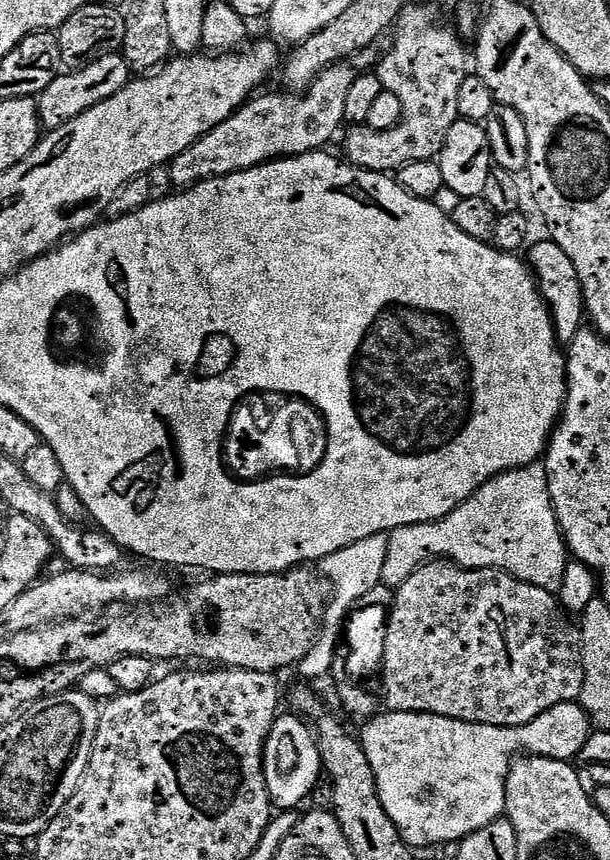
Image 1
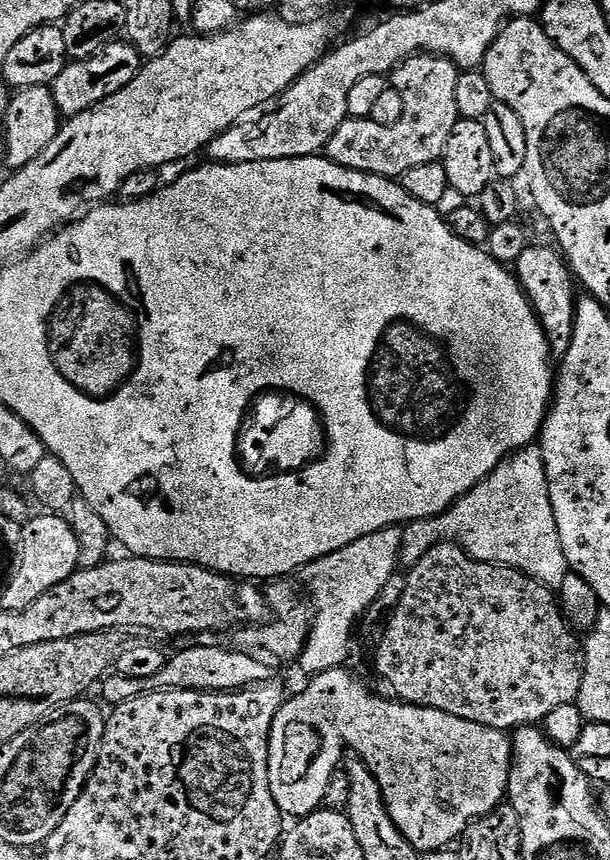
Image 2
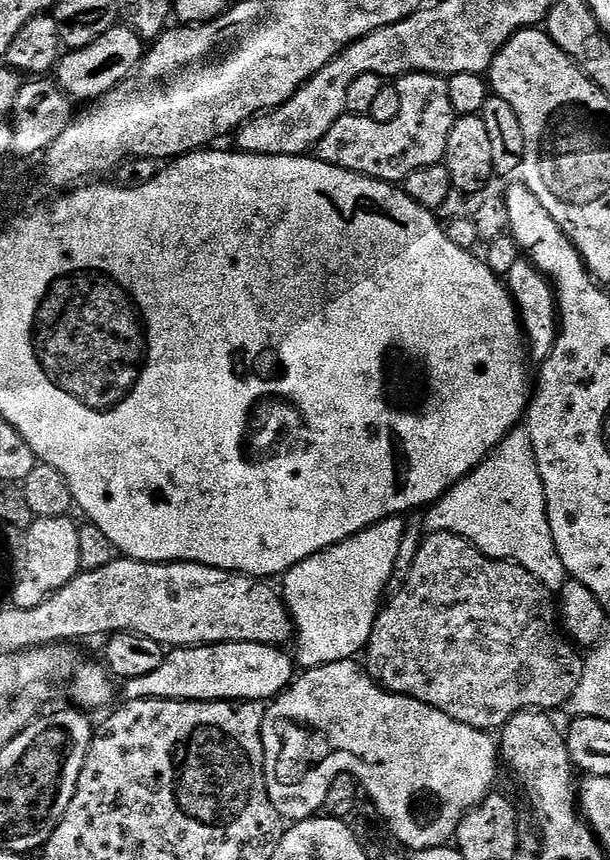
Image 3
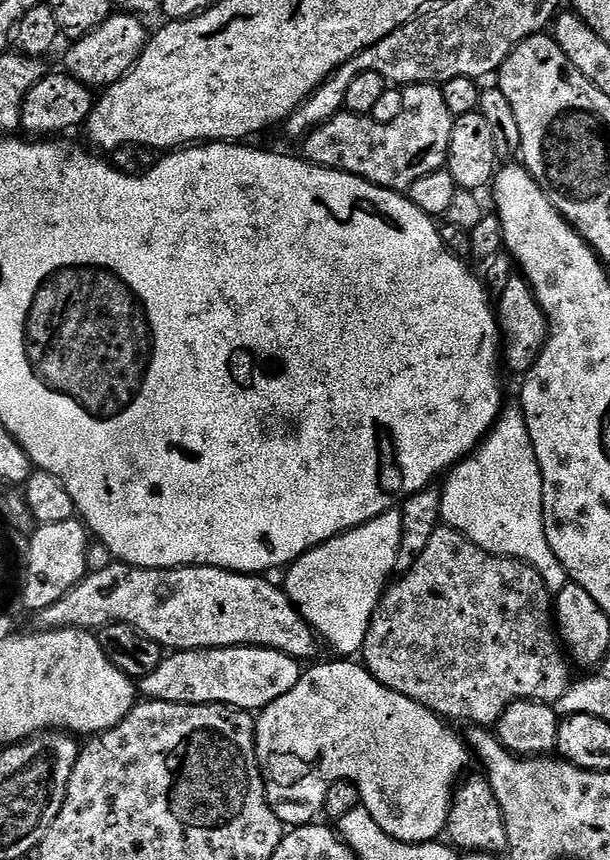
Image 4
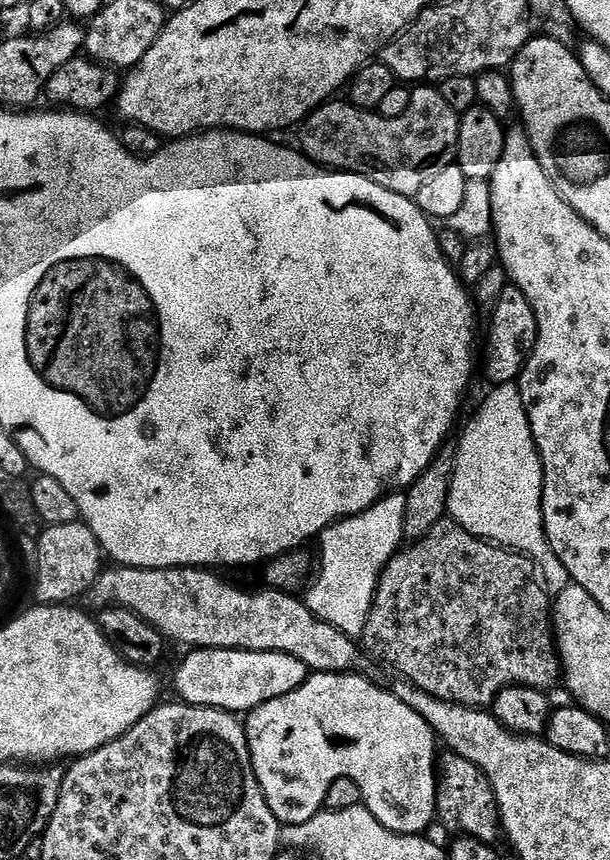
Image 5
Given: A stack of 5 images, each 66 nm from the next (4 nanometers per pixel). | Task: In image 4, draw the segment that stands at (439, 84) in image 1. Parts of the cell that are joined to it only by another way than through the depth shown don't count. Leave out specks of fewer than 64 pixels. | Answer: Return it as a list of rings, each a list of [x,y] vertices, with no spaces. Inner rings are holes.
[[[413,84],[405,87],[403,89],[405,110],[398,118],[394,118],[394,122],[389,124],[380,124],[377,120],[364,114],[341,110],[335,116],[331,116],[325,124],[313,128],[308,133],[303,141],[303,144],[305,143],[303,155],[313,164],[325,168],[350,170],[353,176],[362,176],[365,180],[377,184],[410,186],[418,178],[436,172],[449,163],[447,161],[448,151],[451,153],[454,148],[452,142],[454,115],[452,116],[453,105],[447,95],[444,97],[444,91],[445,89],[439,84]]]

